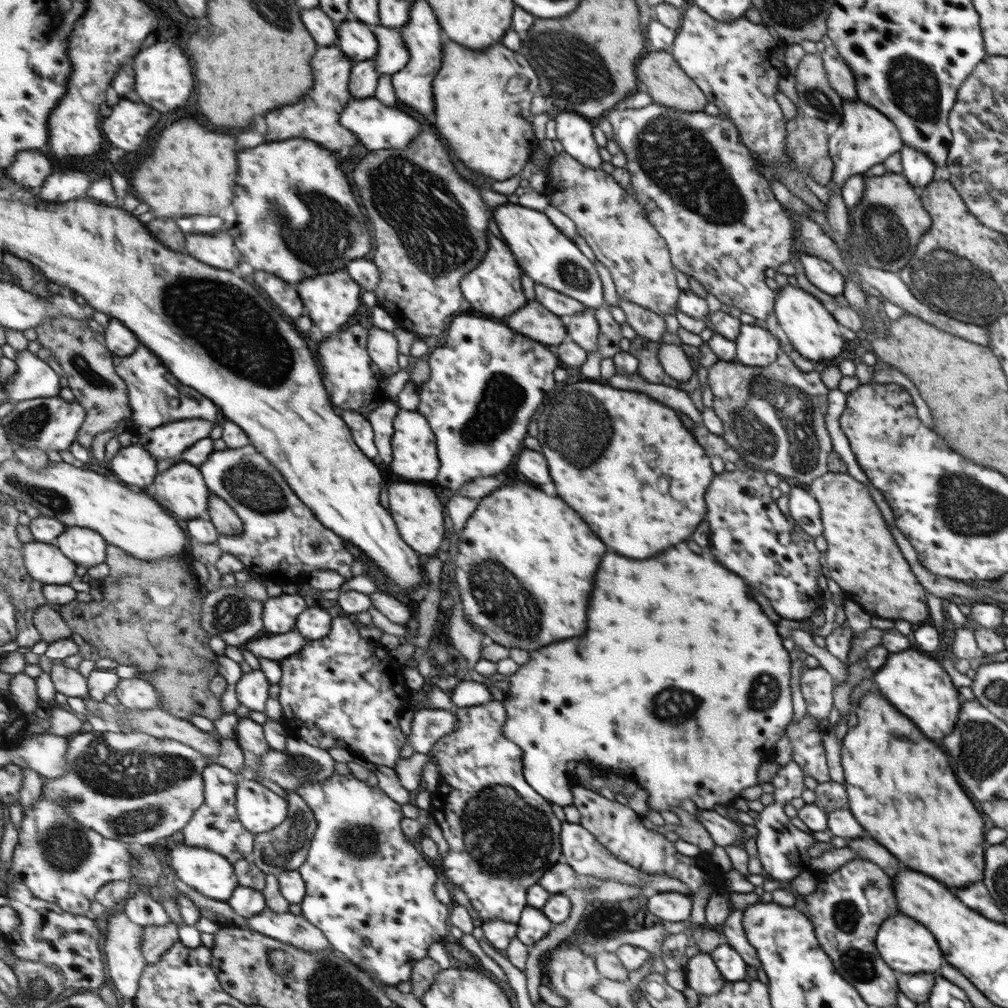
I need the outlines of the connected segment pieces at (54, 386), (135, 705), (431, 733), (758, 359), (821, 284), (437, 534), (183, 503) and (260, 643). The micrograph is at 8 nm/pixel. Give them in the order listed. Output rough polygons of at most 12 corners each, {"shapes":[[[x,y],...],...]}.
{"shapes":[[[29,350],[1,388],[6,402],[59,395],[61,378]],[[141,676],[121,679],[113,692],[129,711],[163,708]],[[414,710],[409,744],[428,753],[456,728],[445,710]],[[742,324],[732,341],[746,367],[771,365],[777,340],[759,326]],[[803,252],[797,259],[815,288],[842,294],[840,273],[828,262]],[[391,484],[400,536],[423,557],[443,540],[443,508],[425,486]],[[197,466],[167,469],[147,492],[182,523],[211,519]],[[301,632],[268,634],[247,648],[256,657],[282,661],[309,641]]]}

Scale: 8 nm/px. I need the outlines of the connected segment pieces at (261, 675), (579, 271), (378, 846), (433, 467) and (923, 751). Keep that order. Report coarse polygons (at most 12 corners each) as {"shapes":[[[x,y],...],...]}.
{"shapes":[[[261,670],[241,676],[238,701],[263,712],[269,701],[267,675]],[[493,210],[534,284],[603,305],[593,264],[543,213]],[[352,774],[318,823],[302,915],[384,985],[447,932],[399,804]],[[416,410],[393,418],[388,472],[434,482],[435,436]],[[881,696],[840,742],[848,810],[901,864],[983,878],[983,816]]]}

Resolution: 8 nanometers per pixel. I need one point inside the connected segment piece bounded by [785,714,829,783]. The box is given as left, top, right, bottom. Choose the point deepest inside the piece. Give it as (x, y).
(807, 752)

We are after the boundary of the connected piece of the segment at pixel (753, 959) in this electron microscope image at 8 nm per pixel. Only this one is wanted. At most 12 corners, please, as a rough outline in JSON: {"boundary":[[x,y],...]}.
{"boundary":[[734,909],[721,928],[725,943],[744,959],[761,966],[741,927],[743,909]]}

